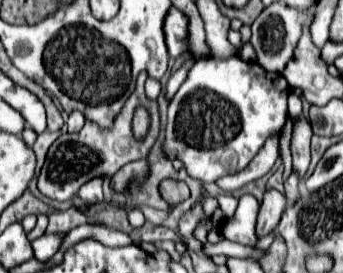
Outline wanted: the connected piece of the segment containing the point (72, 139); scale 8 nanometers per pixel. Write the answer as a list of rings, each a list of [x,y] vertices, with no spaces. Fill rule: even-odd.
[[[146,72],[138,76],[138,84],[136,84],[136,90],[134,94],[126,100],[124,108],[120,110],[112,130],[100,130],[94,122],[86,122],[84,128],[80,130],[80,134],[62,134],[48,150],[48,156],[46,156],[46,162],[40,170],[40,176],[38,176],[38,190],[52,198],[52,200],[58,200],[58,202],[66,202],[70,200],[72,196],[76,196],[78,188],[96,178],[96,176],[114,176],[116,170],[120,170],[122,166],[134,162],[134,160],[142,160],[146,158],[148,150],[152,148],[156,136],[158,136],[158,126],[150,126],[150,130],[146,132],[146,138],[142,140],[136,140],[134,134],[132,134],[132,116],[134,116],[134,110],[138,106],[144,106],[148,110],[148,114],[158,114],[158,104],[154,100],[148,100],[146,94],[144,94],[144,82],[146,82]]]

